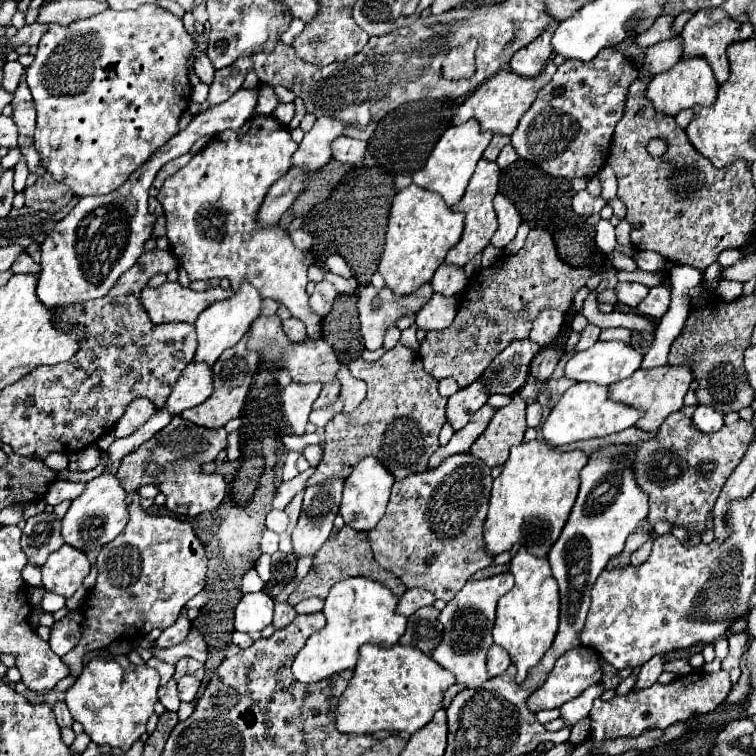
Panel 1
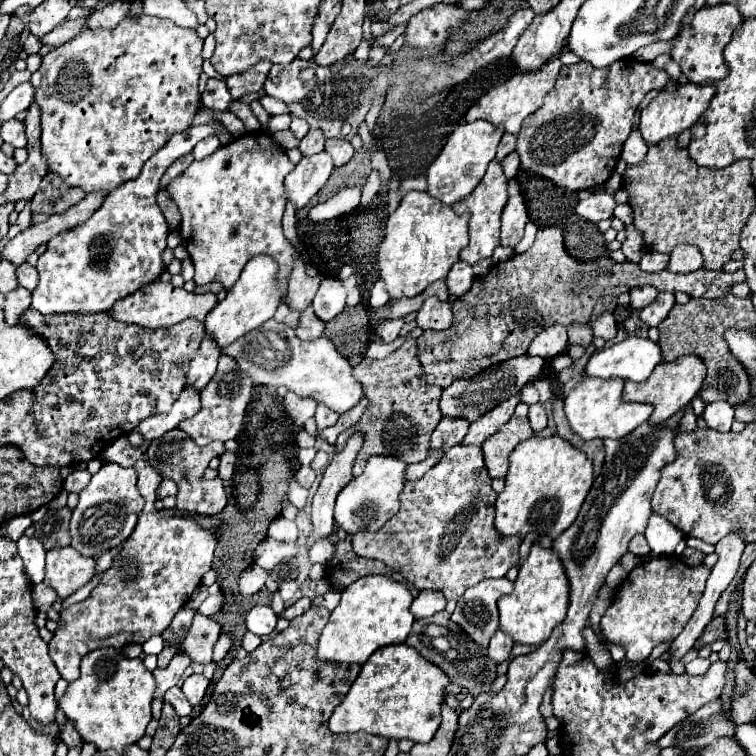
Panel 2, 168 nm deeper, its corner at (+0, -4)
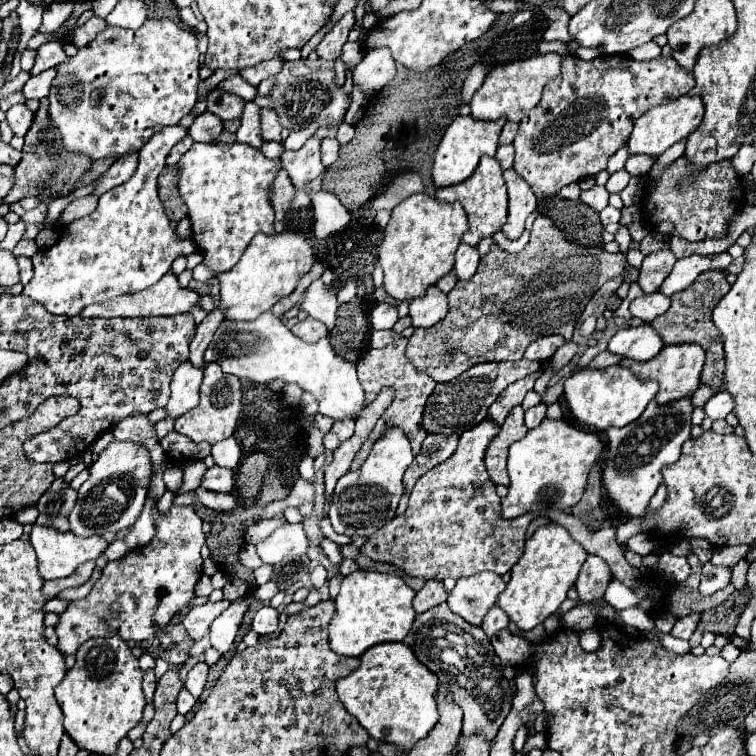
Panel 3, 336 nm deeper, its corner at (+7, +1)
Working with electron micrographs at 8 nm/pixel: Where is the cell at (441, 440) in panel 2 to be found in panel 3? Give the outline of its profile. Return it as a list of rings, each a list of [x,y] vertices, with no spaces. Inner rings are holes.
[[[429,434],[423,442],[423,448],[421,452],[415,456],[413,464],[409,466],[409,470],[405,472],[405,478],[403,478],[403,484],[405,484],[405,492],[411,494],[415,482],[431,468],[435,468],[437,464],[441,464],[443,460],[447,460],[457,448],[457,438],[449,440],[445,436],[433,436]]]

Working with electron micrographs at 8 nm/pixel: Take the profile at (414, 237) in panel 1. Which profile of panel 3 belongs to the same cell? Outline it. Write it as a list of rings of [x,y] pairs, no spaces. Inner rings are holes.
[[[413,194],[395,206],[379,246],[387,294],[401,302],[425,296],[429,286],[453,270],[455,252],[467,228],[467,214],[459,202],[445,204],[427,194]]]

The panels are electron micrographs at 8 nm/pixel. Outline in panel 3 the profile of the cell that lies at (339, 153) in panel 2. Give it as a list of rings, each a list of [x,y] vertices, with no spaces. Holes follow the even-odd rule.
[[[325,138],[321,142],[321,160],[323,160],[323,166],[329,168],[337,160],[337,152],[339,152],[337,138]]]

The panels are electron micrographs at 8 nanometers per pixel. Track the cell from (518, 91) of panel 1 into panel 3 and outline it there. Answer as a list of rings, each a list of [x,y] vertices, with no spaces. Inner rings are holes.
[[[533,54],[523,60],[495,66],[487,74],[483,86],[475,92],[475,96],[471,100],[471,116],[477,120],[497,120],[501,116],[507,116],[507,120],[519,122],[541,100],[543,86],[559,74],[559,68],[561,68],[559,54],[545,54],[545,56]]]

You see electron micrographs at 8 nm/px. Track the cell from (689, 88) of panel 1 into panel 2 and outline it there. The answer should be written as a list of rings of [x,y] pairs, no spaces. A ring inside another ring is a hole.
[[[678,83],[674,91],[662,91],[658,93],[644,109],[640,115],[640,133],[646,141],[646,145],[658,145],[662,139],[670,135],[678,135],[684,129],[690,129],[696,119],[708,109],[716,89],[714,85],[696,85],[696,83]]]

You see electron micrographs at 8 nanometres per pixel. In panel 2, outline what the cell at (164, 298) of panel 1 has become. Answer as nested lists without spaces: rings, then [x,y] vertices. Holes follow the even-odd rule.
[[[148,283],[144,287],[140,287],[136,293],[132,293],[130,297],[124,297],[124,301],[118,301],[112,307],[112,315],[118,321],[124,323],[136,323],[140,327],[148,327],[148,329],[158,329],[158,327],[170,327],[176,325],[188,317],[194,317],[198,321],[204,321],[204,317],[214,309],[214,305],[218,303],[214,293],[186,293],[186,289],[174,289],[170,283]]]

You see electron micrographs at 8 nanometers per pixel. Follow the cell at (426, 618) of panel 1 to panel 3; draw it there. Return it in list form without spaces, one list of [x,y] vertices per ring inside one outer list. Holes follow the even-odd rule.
[[[439,604],[425,614],[417,614],[413,628],[403,642],[415,652],[421,664],[439,676],[439,694],[445,696],[451,692],[453,700],[463,708],[461,740],[467,740],[469,736],[483,736],[485,740],[495,738],[511,710],[513,694],[483,628],[467,624],[461,616],[451,612],[447,604]]]

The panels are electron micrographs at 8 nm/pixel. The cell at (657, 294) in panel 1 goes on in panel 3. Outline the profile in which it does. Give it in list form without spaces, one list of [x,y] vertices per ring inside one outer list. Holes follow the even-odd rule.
[[[653,292],[653,294],[643,294],[643,296],[635,298],[631,302],[629,310],[635,318],[641,318],[643,322],[651,322],[653,318],[667,312],[669,304],[671,304],[671,300],[667,296],[663,296],[661,292]]]

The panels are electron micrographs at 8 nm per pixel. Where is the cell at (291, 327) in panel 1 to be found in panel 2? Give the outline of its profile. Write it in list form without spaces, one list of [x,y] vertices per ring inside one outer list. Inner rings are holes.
[[[306,309],[300,313],[300,323],[296,327],[296,335],[302,341],[312,341],[316,337],[322,337],[322,331],[324,331],[324,323],[314,317],[312,309]]]

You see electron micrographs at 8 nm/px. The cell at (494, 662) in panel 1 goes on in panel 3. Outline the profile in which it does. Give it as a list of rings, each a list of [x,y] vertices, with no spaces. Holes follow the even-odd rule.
[[[493,606],[493,608],[485,614],[481,628],[483,628],[483,630],[485,630],[485,634],[491,638],[495,632],[499,632],[499,630],[507,628],[507,624],[509,624],[509,616],[507,616],[501,608]]]

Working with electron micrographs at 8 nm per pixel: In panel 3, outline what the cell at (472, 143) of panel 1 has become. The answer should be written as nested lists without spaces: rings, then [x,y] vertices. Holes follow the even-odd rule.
[[[457,116],[451,122],[451,126],[447,128],[447,132],[437,148],[437,154],[435,154],[435,162],[433,162],[435,186],[441,188],[441,186],[451,186],[451,184],[463,182],[473,174],[473,170],[477,168],[483,154],[495,156],[503,124],[505,124],[505,118],[499,118],[495,122],[483,122],[483,120],[475,120],[473,116]]]

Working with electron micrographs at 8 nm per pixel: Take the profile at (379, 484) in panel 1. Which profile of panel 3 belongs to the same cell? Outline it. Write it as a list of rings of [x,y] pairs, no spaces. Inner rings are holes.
[[[395,426],[387,428],[385,434],[373,444],[365,464],[359,470],[347,472],[339,478],[329,504],[329,518],[335,532],[345,536],[371,536],[393,520],[397,504],[403,496],[403,474],[411,466],[413,458],[411,444],[403,430]]]

